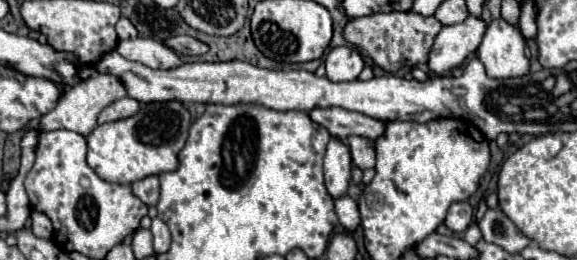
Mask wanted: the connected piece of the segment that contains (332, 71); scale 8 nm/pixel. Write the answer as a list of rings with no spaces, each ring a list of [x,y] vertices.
[[[336,46],[326,56],[326,78],[332,82],[356,80],[364,68],[362,54],[354,46]]]

